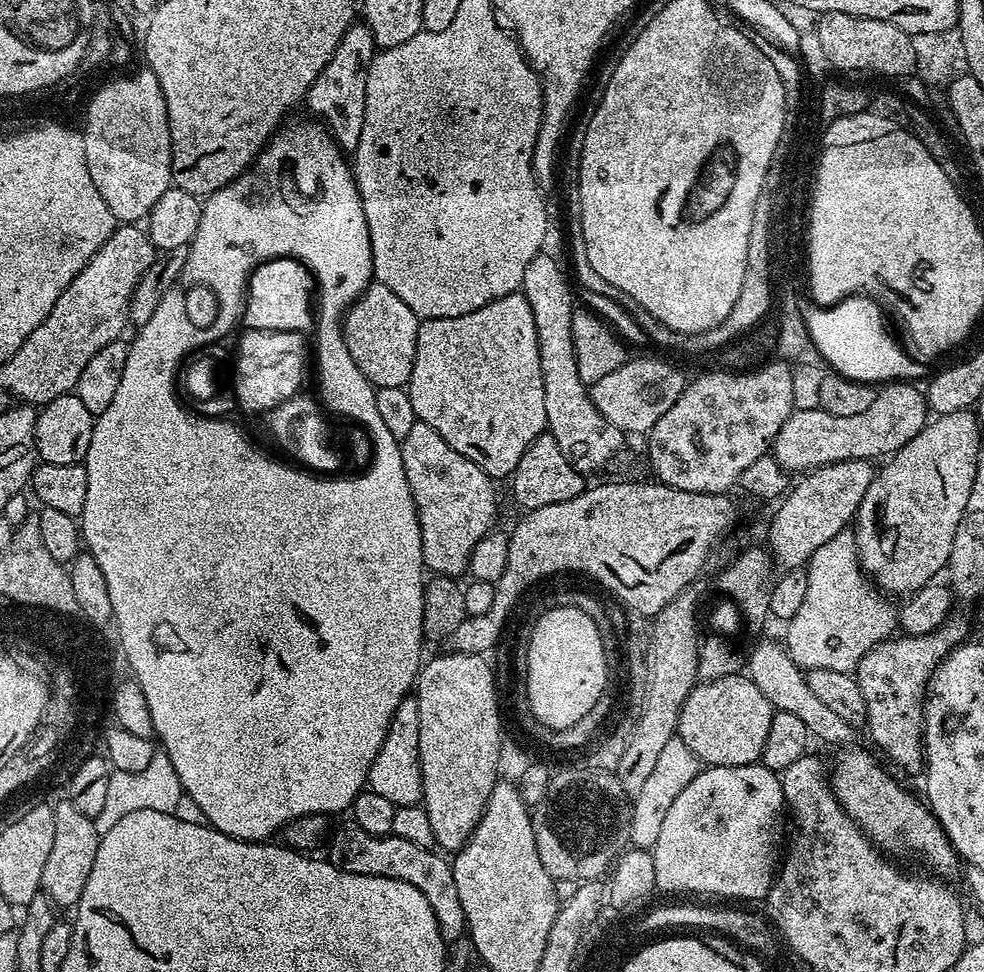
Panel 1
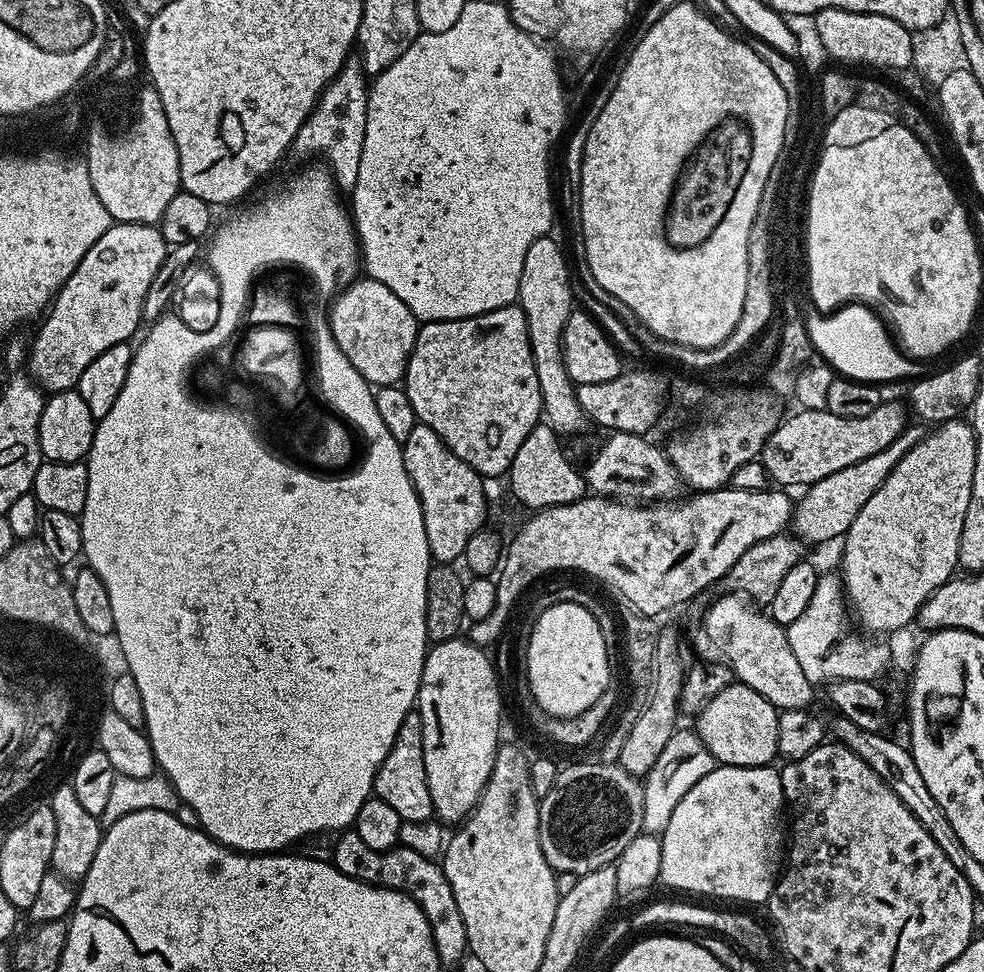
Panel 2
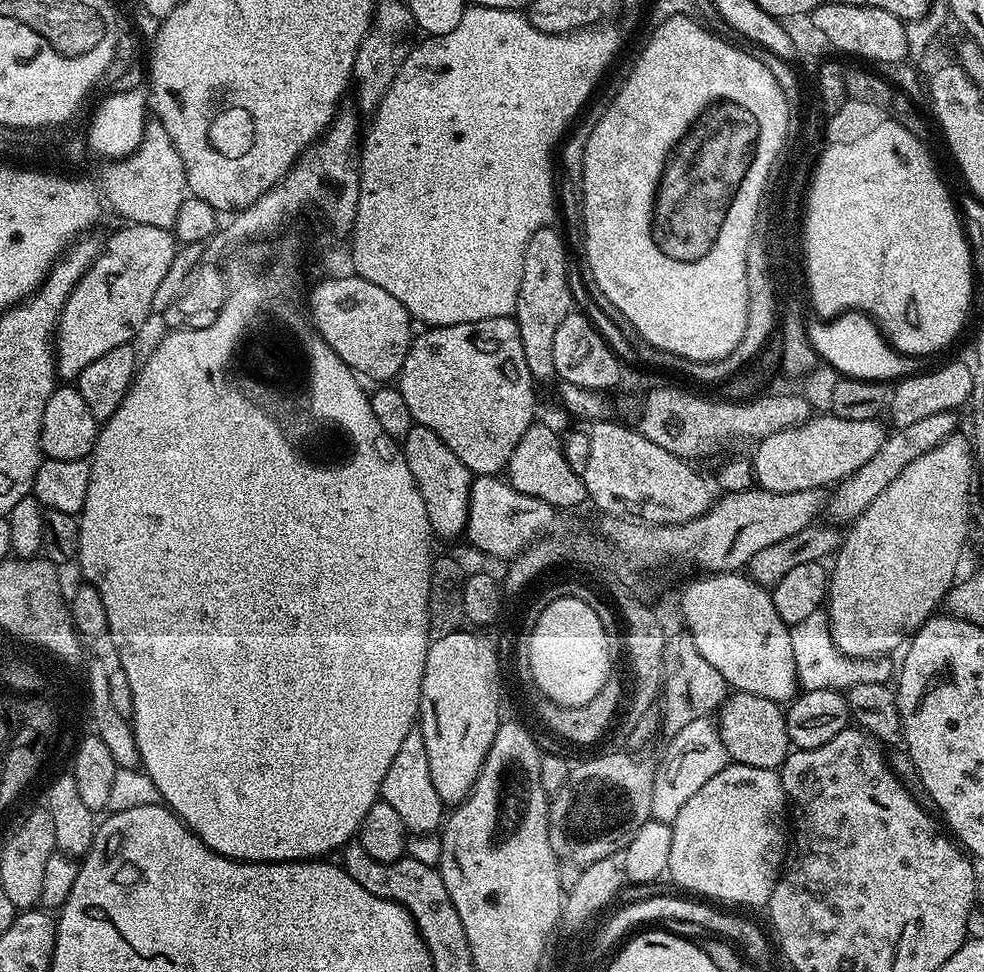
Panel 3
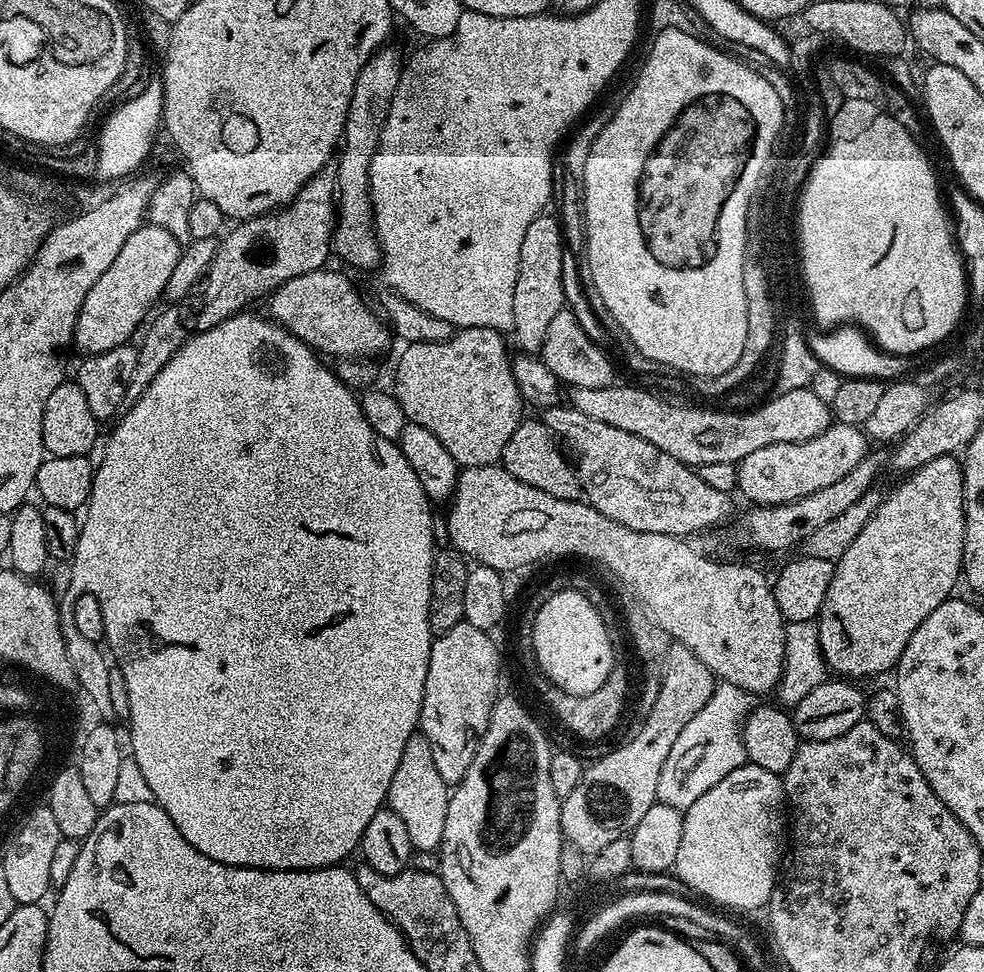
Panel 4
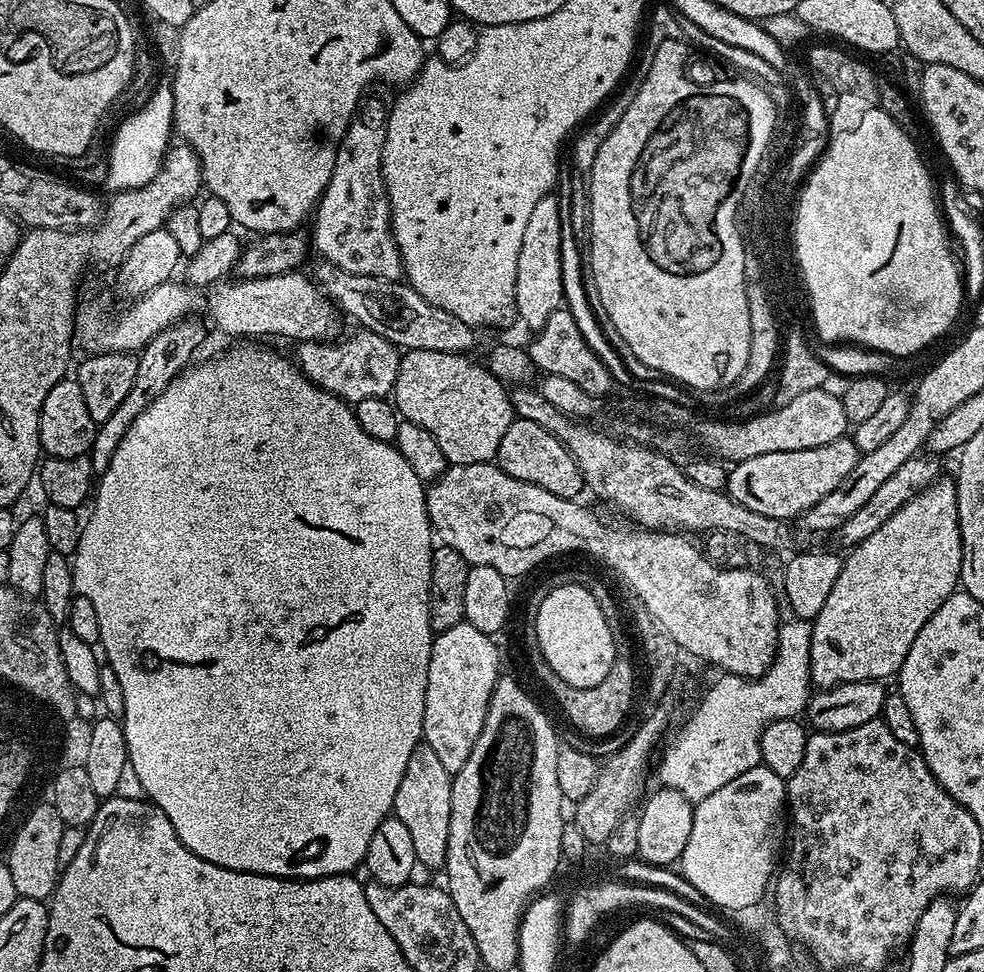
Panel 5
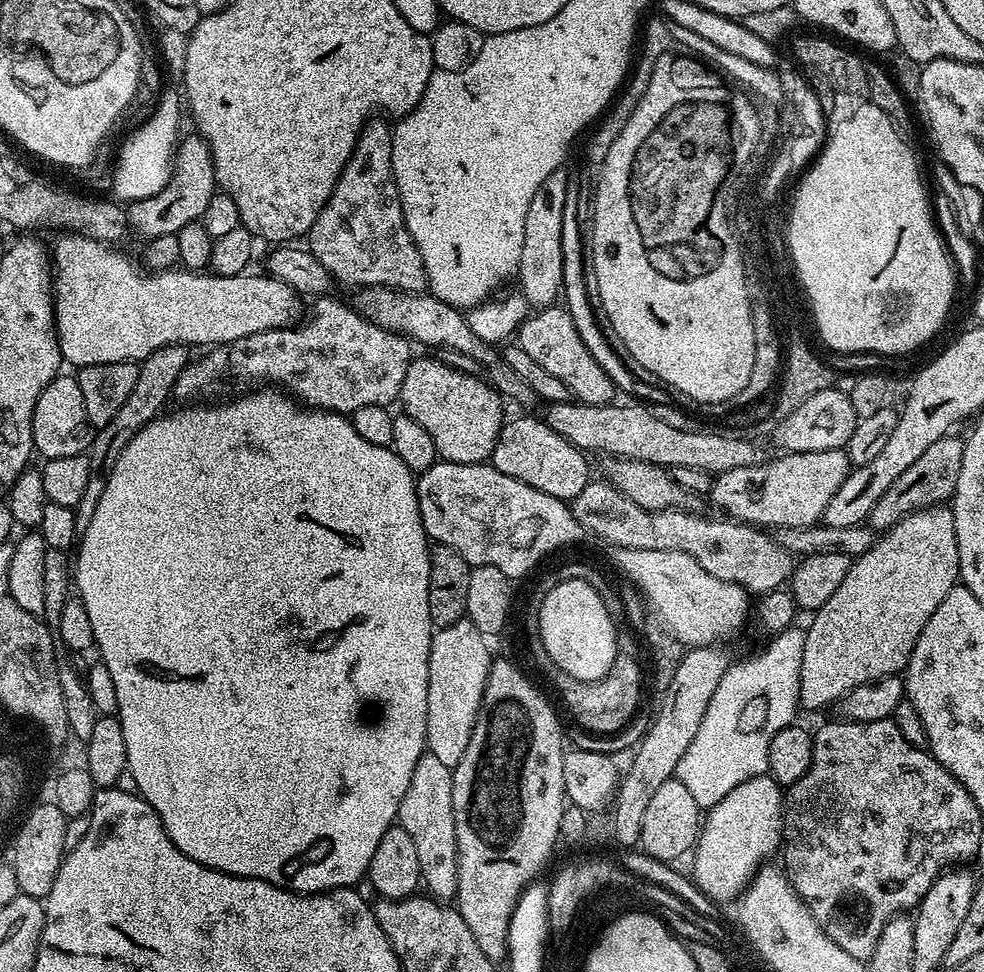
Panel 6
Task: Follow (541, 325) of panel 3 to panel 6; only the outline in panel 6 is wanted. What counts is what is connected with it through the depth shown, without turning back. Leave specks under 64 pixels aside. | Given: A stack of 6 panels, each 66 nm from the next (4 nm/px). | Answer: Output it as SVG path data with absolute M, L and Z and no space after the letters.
M561 170L550 174L550 178L546 178L546 182L538 186L538 194L534 194L534 199L530 201L530 210L526 210L526 234L522 234L522 262L518 273L518 288L528 299L529 305L537 309L555 305L562 296L562 222L570 183L570 177L566 172Z

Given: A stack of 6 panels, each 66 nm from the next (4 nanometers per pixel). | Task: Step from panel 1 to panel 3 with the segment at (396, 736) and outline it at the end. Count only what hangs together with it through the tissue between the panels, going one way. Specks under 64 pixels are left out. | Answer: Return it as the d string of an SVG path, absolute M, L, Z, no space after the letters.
M419 727L412 728L410 734L406 734L402 747L398 749L398 755L394 757L394 762L390 762L390 770L386 770L386 778L382 778L380 799L385 800L401 816L409 833L435 833L443 825L446 819L446 805L442 802L442 798L438 798L438 790L434 788L434 778L430 778L430 758L426 758L426 738L422 738Z

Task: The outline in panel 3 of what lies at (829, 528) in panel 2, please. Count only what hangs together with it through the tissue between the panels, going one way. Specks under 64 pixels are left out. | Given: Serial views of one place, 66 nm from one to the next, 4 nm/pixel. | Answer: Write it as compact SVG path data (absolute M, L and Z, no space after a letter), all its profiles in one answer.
M956 412L926 414L926 418L911 423L910 426L895 429L885 439L878 454L874 454L874 458L866 462L866 466L862 466L852 476L835 485L826 505L827 515L832 515L836 520L856 521L866 510L866 506L870 506L870 502L874 502L874 498L878 498L878 494L882 494L882 490L886 490L886 486L890 486L890 482L894 482L894 478L898 478L898 474L902 474L902 470L906 470L906 466L910 466L914 458L926 454L926 450L934 450L934 446L946 442L946 438L950 438L957 431L956 418Z

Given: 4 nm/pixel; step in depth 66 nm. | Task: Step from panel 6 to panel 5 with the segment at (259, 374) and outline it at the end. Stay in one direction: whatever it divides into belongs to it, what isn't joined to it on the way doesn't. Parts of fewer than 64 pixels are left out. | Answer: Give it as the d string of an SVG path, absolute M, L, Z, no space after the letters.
M356 330L345 340L331 342L305 340L297 343L295 363L304 375L310 377L319 388L326 389L340 400L355 406L362 398L385 398L396 384L400 369L401 349L373 332Z

